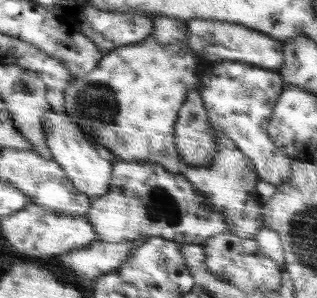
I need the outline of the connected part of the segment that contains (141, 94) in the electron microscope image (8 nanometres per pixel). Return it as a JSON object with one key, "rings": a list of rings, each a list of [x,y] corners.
{"rings":[[[152,37],[141,42],[128,44],[108,52],[98,62],[98,66],[82,77],[76,77],[73,84],[65,91],[64,108],[68,116],[76,116],[76,120],[90,128],[90,142],[98,148],[108,148],[116,153],[119,161],[147,162],[162,164],[169,172],[180,174],[185,164],[178,157],[174,144],[174,125],[180,107],[191,91],[198,92],[201,72],[209,63],[192,51],[191,46],[184,44],[163,45]]]}

